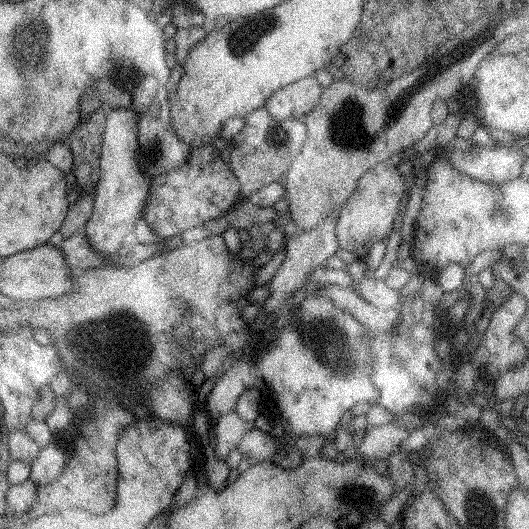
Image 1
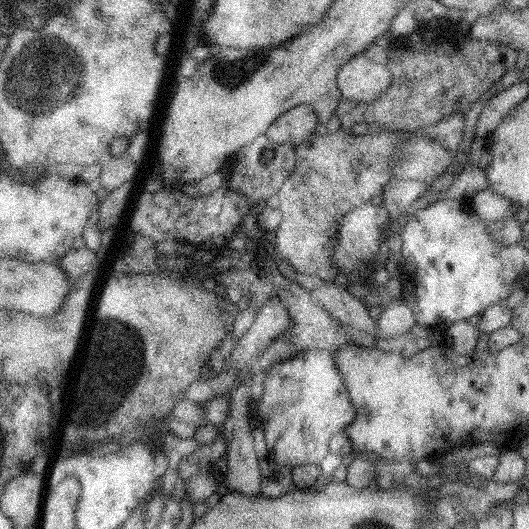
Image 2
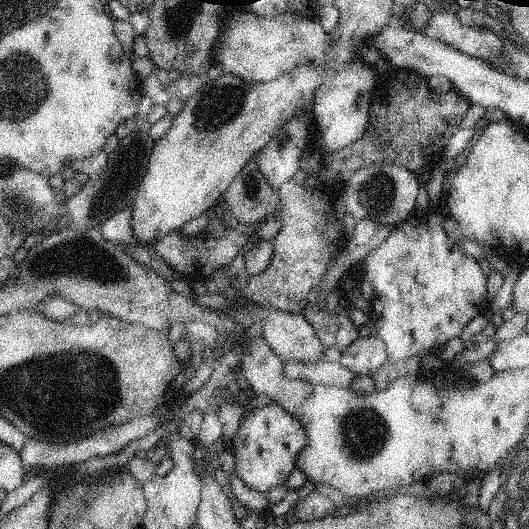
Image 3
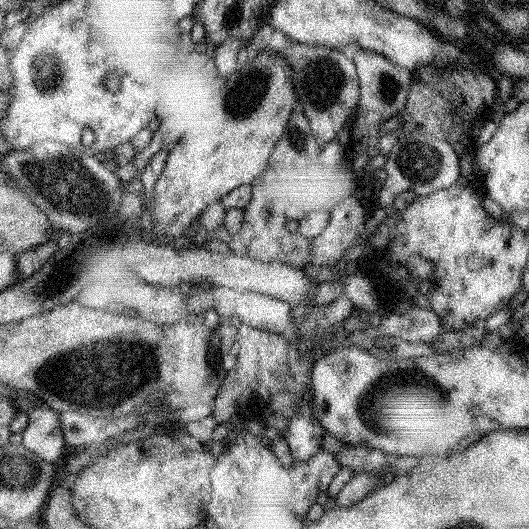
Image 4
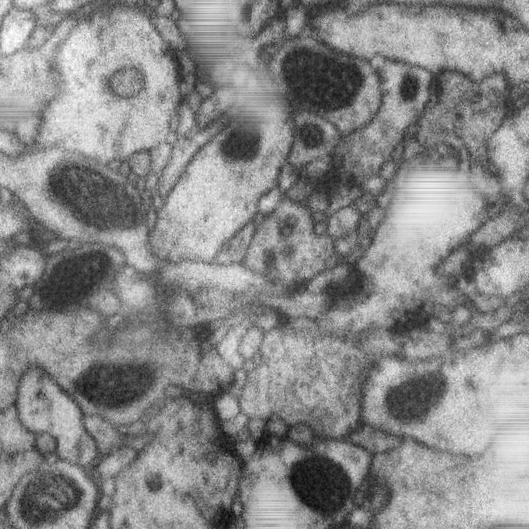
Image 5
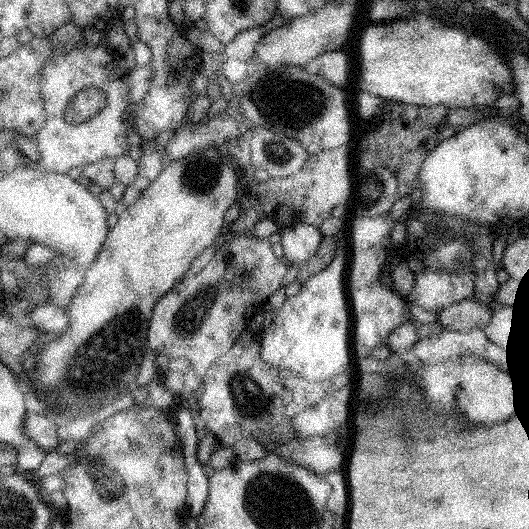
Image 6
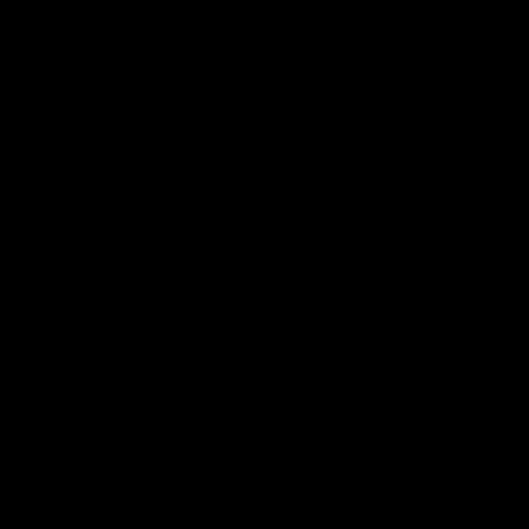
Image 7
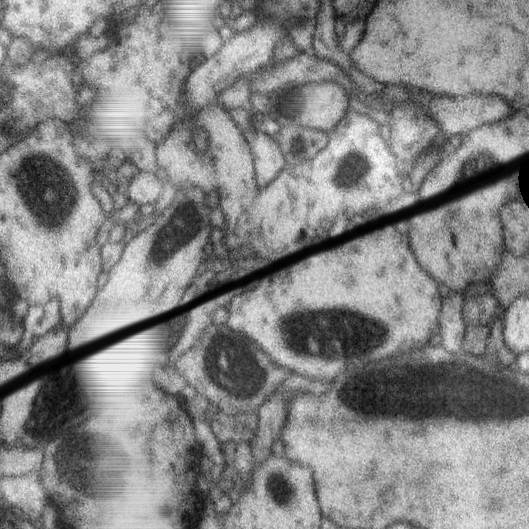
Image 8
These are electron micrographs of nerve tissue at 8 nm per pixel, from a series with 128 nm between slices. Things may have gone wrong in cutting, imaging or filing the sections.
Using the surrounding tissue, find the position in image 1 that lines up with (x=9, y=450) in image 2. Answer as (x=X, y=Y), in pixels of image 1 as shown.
(x=10, y=402)

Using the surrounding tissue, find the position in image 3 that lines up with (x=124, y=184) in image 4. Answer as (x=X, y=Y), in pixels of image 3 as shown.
(x=82, y=210)

